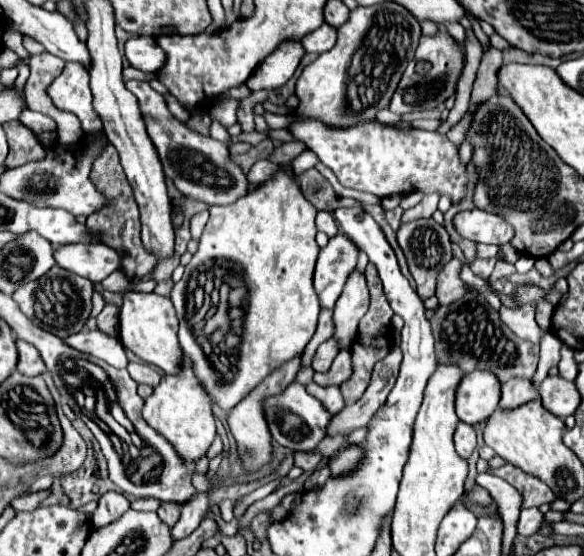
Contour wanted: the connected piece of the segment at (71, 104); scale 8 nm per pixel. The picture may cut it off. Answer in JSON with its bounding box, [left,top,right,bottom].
[46,62,102,136]

